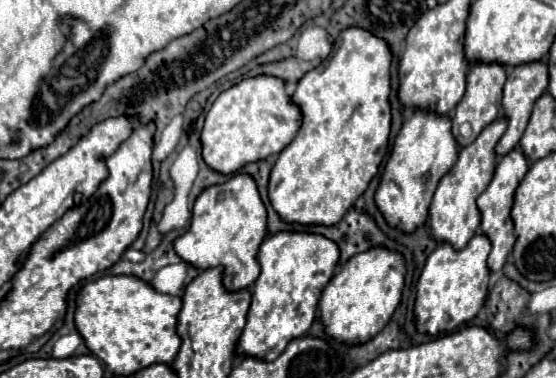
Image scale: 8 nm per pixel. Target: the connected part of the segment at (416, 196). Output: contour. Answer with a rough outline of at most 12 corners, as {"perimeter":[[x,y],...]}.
{"perimeter":[[446,115],[404,121],[374,193],[392,229],[426,223],[458,145]]}

